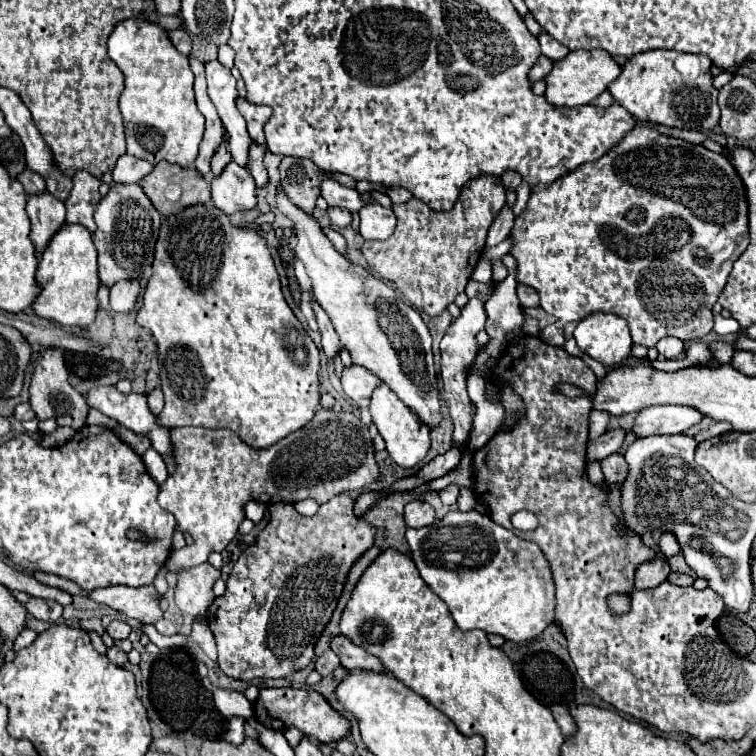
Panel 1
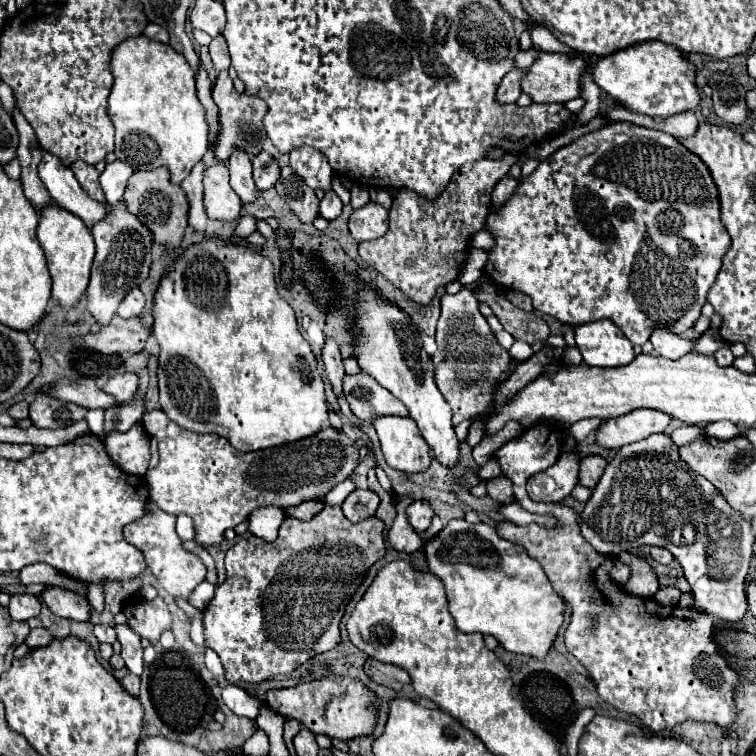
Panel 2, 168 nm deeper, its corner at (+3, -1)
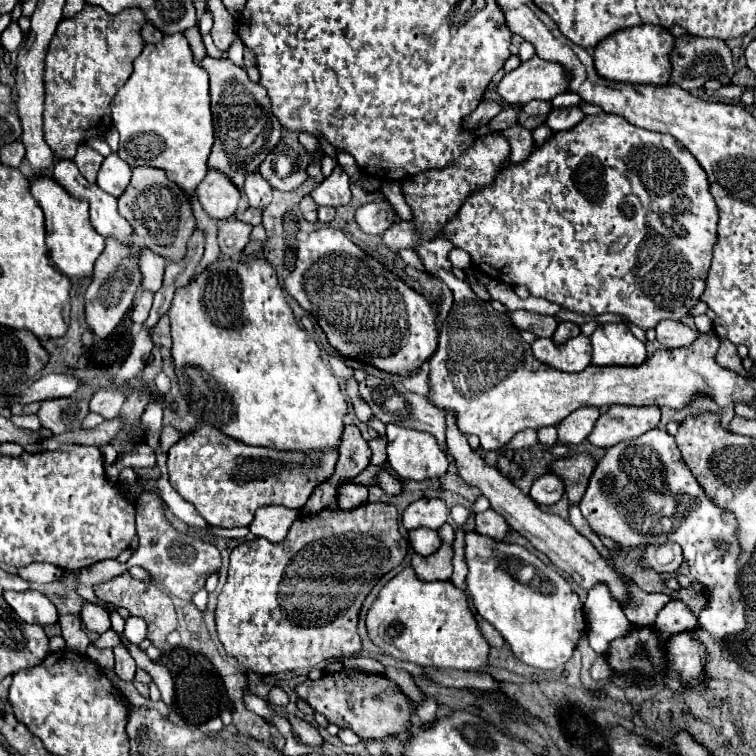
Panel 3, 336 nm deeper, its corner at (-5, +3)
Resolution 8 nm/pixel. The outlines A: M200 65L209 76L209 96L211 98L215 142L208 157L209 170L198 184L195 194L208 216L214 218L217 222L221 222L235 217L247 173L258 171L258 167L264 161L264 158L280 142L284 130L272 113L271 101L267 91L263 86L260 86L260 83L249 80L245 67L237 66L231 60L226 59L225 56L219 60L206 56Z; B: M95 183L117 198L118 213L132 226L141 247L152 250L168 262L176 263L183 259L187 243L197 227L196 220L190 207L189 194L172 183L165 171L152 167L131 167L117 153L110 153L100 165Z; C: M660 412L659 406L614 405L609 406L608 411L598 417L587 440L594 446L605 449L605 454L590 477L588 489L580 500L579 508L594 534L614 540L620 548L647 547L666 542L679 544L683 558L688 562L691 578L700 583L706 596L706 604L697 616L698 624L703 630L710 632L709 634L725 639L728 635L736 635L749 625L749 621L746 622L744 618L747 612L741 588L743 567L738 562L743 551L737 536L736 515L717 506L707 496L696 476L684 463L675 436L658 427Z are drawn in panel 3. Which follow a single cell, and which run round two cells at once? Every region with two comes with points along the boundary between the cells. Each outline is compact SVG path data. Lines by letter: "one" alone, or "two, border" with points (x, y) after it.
A: two, border (209, 169), (213, 168), (221, 171), (241, 191)
B: two, border (132, 167), (130, 179), (124, 191), (117, 199)
C: two, border (657, 427), (637, 437), (620, 441), (605, 449)

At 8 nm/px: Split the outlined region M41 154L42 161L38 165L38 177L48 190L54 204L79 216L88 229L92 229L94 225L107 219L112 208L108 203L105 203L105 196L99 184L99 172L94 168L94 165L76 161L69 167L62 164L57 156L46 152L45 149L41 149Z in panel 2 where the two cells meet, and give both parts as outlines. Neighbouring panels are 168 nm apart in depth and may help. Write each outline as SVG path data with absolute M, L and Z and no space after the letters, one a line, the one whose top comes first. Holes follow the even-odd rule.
M41 149L41 154L38 177L48 190L54 204L79 216L88 229L107 219L112 209L108 203L93 200L88 196L70 167L62 164L57 156L46 152L45 149Z
M76 161L70 164L70 170L72 170L88 196L92 197L93 200L105 201L104 193L99 184L99 172L94 168L94 165Z

